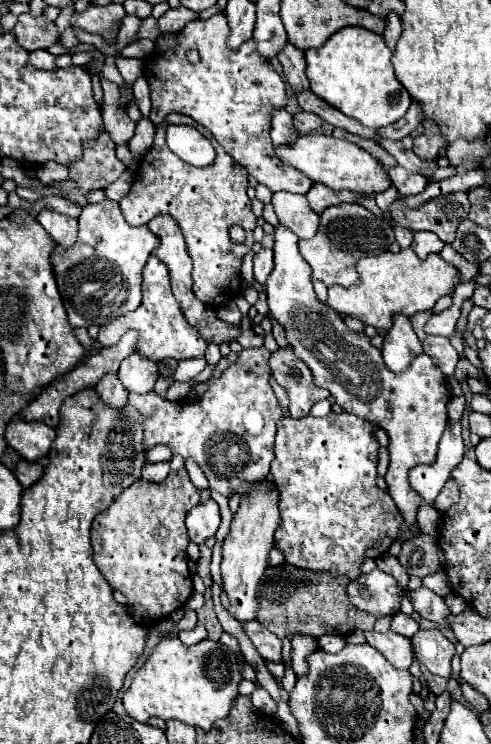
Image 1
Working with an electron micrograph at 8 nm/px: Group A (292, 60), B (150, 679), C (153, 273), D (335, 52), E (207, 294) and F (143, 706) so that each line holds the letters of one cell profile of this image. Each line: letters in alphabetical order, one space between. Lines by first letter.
A
B F
C
D
E

